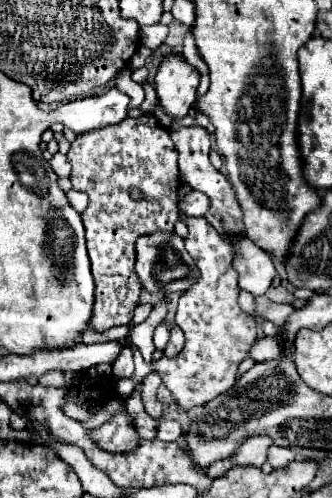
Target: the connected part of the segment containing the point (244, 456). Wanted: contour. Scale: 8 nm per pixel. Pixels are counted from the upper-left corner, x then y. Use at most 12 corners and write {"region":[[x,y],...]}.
{"region":[[250,436],[222,462],[204,472],[214,480],[232,468],[260,468],[274,444],[270,436]]}

